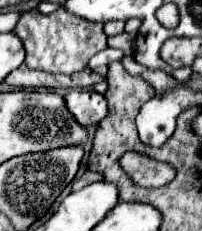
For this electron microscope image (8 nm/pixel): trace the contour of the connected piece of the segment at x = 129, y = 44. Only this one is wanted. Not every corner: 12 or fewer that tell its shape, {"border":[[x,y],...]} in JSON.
{"border":[[121,32],[109,38],[111,48],[135,52],[135,34]]}

